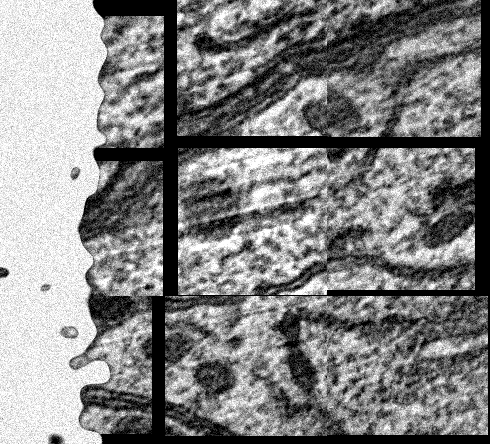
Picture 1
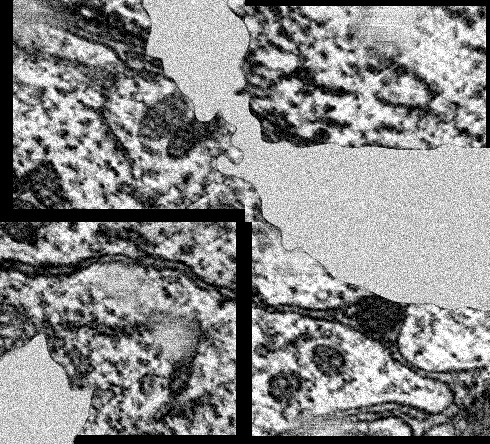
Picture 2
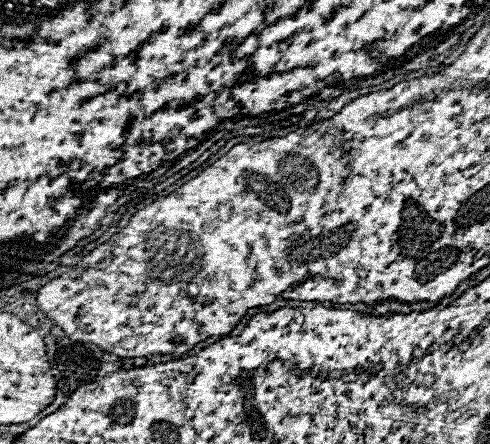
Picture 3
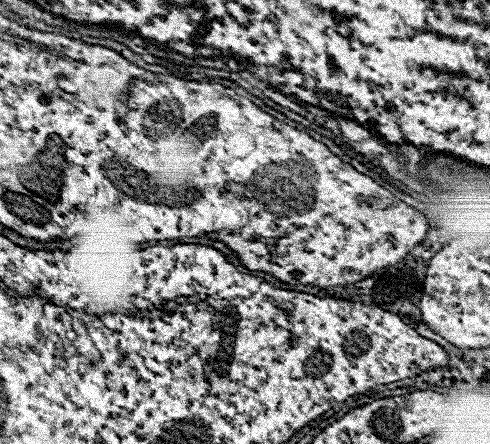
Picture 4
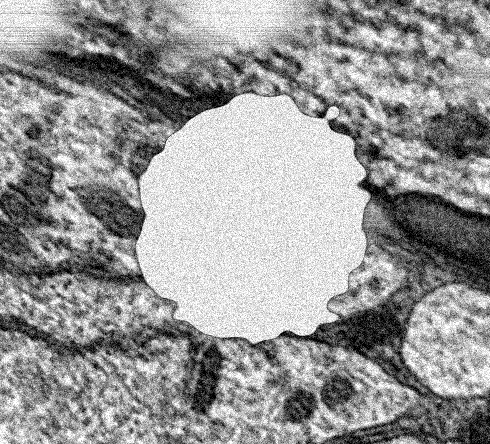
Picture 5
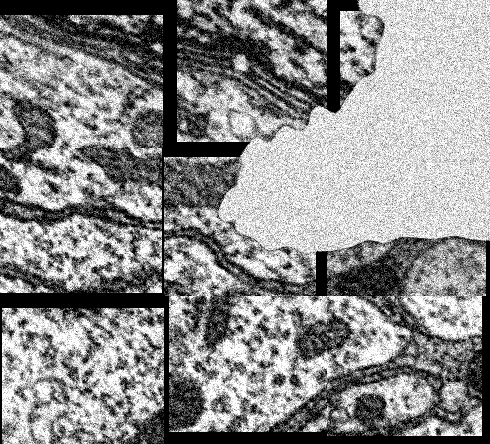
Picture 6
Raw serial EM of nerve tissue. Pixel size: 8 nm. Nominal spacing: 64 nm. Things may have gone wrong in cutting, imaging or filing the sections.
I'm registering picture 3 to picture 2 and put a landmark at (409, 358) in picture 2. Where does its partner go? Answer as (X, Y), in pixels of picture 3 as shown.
(45, 408)

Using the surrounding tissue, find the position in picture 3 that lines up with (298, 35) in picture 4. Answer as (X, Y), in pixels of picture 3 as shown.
(160, 102)

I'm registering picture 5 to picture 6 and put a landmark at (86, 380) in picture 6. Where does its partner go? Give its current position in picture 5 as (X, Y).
(79, 417)

